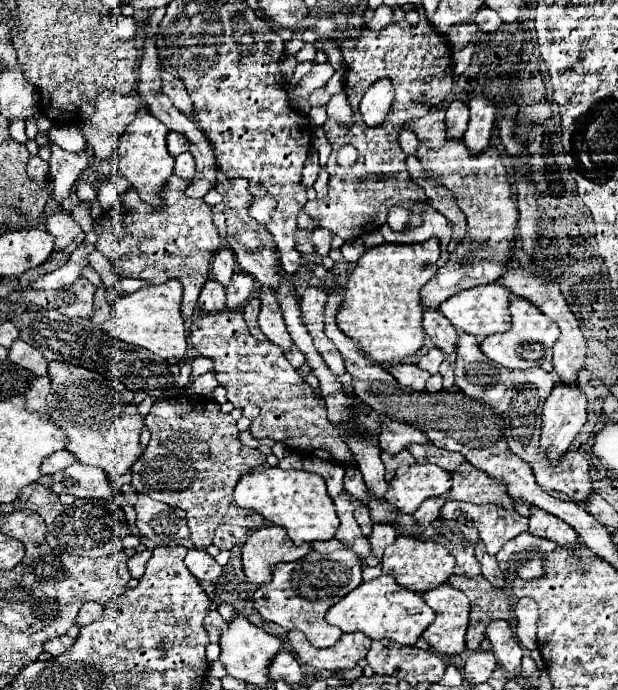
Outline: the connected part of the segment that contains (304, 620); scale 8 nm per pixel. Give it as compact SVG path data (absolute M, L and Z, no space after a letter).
M338 550L328 556L310 552L302 560L288 562L288 564L276 564L274 578L270 584L258 586L254 592L254 608L260 612L264 620L270 620L284 630L300 630L306 634L308 642L316 648L330 648L338 642L342 636L342 630L336 626L330 626L324 620L324 614L330 606L334 606L338 600L342 600L350 590L354 590L362 582L362 566L352 556L352 552Z

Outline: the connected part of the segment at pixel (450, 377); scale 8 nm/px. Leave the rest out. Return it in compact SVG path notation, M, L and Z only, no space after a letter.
M456 352L446 356L440 366L440 374L444 378L444 388L450 388L454 384L454 362L456 362Z

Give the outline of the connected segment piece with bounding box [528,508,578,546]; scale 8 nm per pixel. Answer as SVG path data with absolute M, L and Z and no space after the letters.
M530 508L530 534L540 536L540 538L550 538L554 542L558 542L560 546L574 546L578 544L578 536L574 530L570 530L570 526L566 522L562 522L560 518L538 510L538 508Z

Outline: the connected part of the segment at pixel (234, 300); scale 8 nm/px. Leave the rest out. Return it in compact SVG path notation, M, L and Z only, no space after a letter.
M236 272L236 276L232 276L232 284L226 288L228 296L226 306L230 310L240 310L250 300L252 294L254 294L254 280L250 276L244 276L242 272Z

